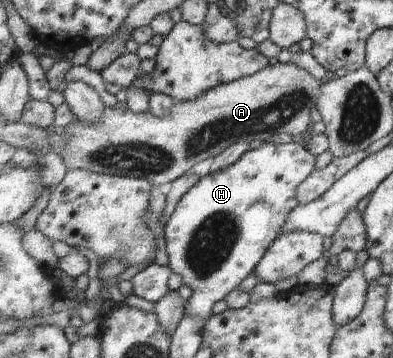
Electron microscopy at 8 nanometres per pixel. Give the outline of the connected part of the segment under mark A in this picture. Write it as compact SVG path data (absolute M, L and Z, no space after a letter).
M277 63L252 76L235 80L199 96L197 100L178 101L175 107L164 116L158 116L152 111L136 114L130 109L120 107L106 108L103 117L97 122L75 119L63 129L65 148L63 149L63 164L65 172L85 170L91 173L143 178L152 184L166 188L172 181L187 175L198 163L206 159L216 158L239 141L251 142L258 140L262 144L272 141L274 135L281 133L293 137L307 136L312 125L310 109L317 108L321 97L321 81L312 77L308 71L300 69L294 63Z

